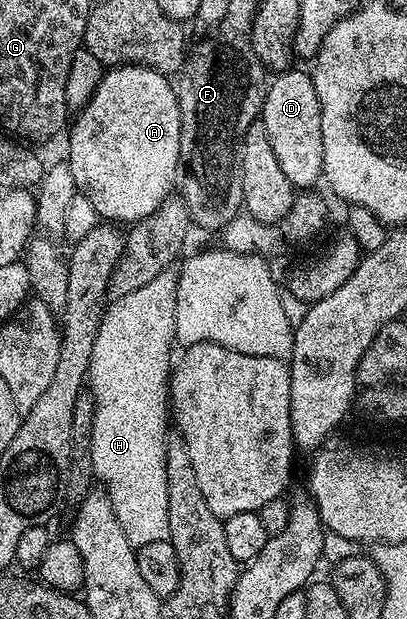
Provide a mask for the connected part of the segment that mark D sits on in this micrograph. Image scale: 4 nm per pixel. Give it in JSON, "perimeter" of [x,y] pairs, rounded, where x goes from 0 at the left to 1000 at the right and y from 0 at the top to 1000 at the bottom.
{"perimeter":[[[713,108],[683,116],[658,132],[651,165],[641,168],[636,194],[656,205],[656,225],[666,225],[666,244],[695,273],[695,283],[732,307],[762,304],[767,292],[786,294],[794,281],[794,218],[789,216],[789,174],[784,153],[774,153],[774,134],[757,116]]]}

